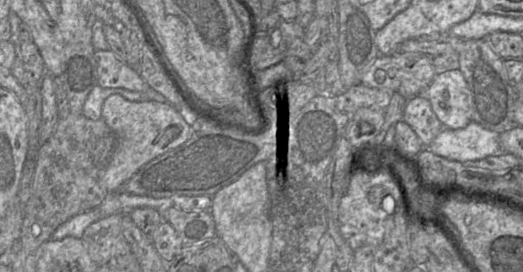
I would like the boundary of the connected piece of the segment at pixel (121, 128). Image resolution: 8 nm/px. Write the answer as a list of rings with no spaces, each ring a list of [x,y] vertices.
[[[119,94],[110,95],[103,103],[102,117],[116,135],[116,146],[103,170],[101,185],[115,192],[130,180],[145,164],[167,151],[184,144],[191,126],[173,105],[157,101],[129,101]]]

